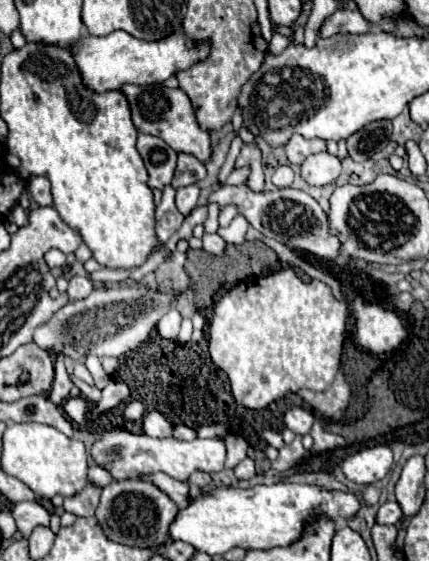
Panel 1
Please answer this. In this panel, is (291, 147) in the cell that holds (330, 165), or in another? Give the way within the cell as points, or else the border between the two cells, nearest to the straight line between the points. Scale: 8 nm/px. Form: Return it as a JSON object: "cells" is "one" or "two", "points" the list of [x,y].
{"cells":"two","points":[[299,168],[301,164],[304,162],[304,159],[308,157],[308,155],[313,155],[314,153],[319,153],[327,150]]}

